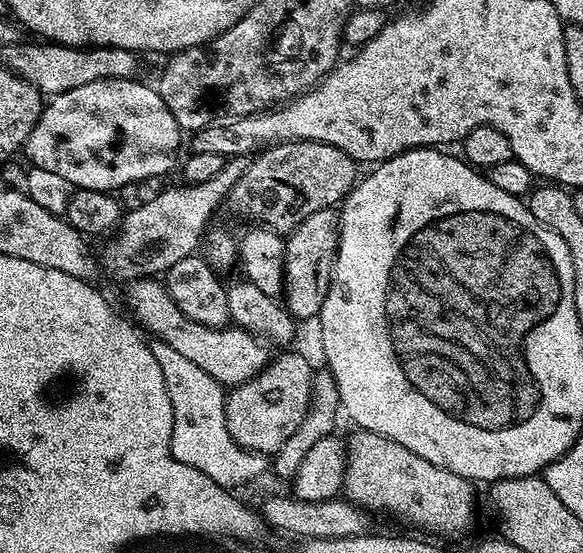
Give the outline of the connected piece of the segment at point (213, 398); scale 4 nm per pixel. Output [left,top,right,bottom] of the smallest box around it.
[151,340,270,490]

